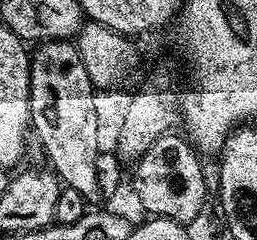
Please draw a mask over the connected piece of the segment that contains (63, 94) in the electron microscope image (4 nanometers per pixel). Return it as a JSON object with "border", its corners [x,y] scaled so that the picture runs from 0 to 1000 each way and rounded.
{"border":[[[276,167],[167,175],[144,204],[117,263],[121,533],[226,746],[261,783],[307,796],[339,850],[393,842],[401,813],[374,763],[374,663],[397,608],[370,363]]]}

